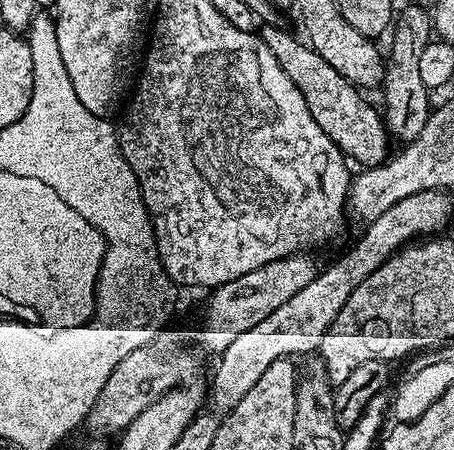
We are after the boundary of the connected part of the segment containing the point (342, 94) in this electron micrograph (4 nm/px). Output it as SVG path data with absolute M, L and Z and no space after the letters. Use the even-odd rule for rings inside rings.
M284 28L277 29L275 34L276 59L302 92L314 120L318 120L318 128L322 128L322 132L326 132L326 136L330 136L330 140L334 140L336 147L353 163L361 162L359 165L364 168L383 166L390 157L390 135L381 111L377 107L375 110L360 95L363 93L334 68L330 68L330 64L322 60L322 56L318 56L318 52L312 50L311 46L303 41L300 43L294 35L287 34Z

